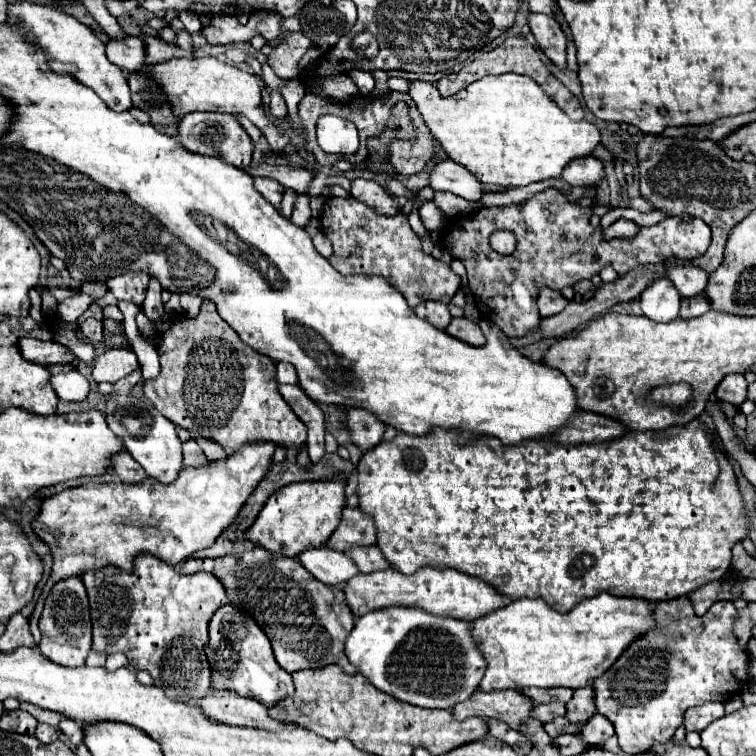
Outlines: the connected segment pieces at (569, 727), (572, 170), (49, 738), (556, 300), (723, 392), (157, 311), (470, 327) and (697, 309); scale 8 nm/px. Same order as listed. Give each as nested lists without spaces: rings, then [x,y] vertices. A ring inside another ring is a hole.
[[[554,718],[552,722],[544,724],[544,728],[546,728],[546,732],[548,732],[552,738],[556,738],[556,736],[560,736],[560,734],[578,734],[578,732],[582,730],[578,724],[572,724],[572,722],[564,720],[564,718]]]
[[[584,156],[584,160],[572,160],[562,172],[562,180],[570,186],[596,186],[604,176],[604,166],[594,156]]]
[[[38,724],[34,736],[36,736],[40,742],[50,744],[50,742],[56,742],[56,740],[58,740],[58,730],[56,730],[54,726],[48,726],[48,724]]]
[[[544,288],[540,292],[540,296],[538,296],[538,310],[540,310],[540,316],[542,318],[562,312],[566,304],[568,304],[568,300],[560,292],[550,290],[550,288]]]
[[[728,374],[716,388],[716,396],[722,402],[730,402],[732,406],[740,406],[746,400],[748,382],[742,374]]]
[[[150,278],[148,294],[146,294],[146,300],[144,300],[144,304],[142,304],[142,312],[146,314],[146,318],[148,318],[152,324],[158,322],[158,320],[162,318],[162,314],[164,314],[164,304],[162,304],[162,300],[160,300],[160,292],[162,292],[160,282],[154,280],[154,278]]]
[[[452,318],[450,326],[446,328],[446,332],[456,338],[456,340],[462,340],[470,346],[484,346],[486,344],[486,338],[480,330],[480,326],[476,322],[470,322],[466,318]]]
[[[694,296],[694,298],[684,298],[682,306],[680,306],[680,318],[688,320],[688,318],[696,318],[702,316],[710,310],[710,302],[704,296]]]

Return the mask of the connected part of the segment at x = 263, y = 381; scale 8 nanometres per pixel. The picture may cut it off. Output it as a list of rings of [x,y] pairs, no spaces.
[[[208,300],[202,304],[202,312],[196,318],[178,316],[172,322],[172,328],[162,334],[158,344],[158,354],[162,362],[160,376],[156,380],[144,382],[144,396],[176,426],[186,428],[192,436],[204,436],[208,440],[220,442],[228,452],[238,452],[244,444],[274,442],[282,448],[300,450],[306,444],[306,426],[290,410],[278,390],[276,382],[276,364],[248,348],[240,336],[218,316],[216,306]]]

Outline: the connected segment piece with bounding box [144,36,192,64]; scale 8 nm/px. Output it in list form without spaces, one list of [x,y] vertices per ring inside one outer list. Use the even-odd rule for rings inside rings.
[[[158,36],[144,38],[144,46],[146,46],[146,64],[166,62],[166,60],[178,58],[178,56],[192,56],[190,52],[184,52],[180,46],[168,44],[162,38],[158,38]]]

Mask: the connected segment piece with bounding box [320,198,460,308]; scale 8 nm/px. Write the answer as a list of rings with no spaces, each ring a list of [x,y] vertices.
[[[328,198],[322,212],[322,232],[332,240],[334,254],[330,264],[346,274],[376,274],[386,278],[398,292],[404,294],[408,306],[416,306],[426,300],[438,300],[448,304],[460,290],[460,278],[448,264],[434,260],[422,252],[420,238],[408,224],[408,218],[398,212],[396,216],[380,216],[356,198]]]

